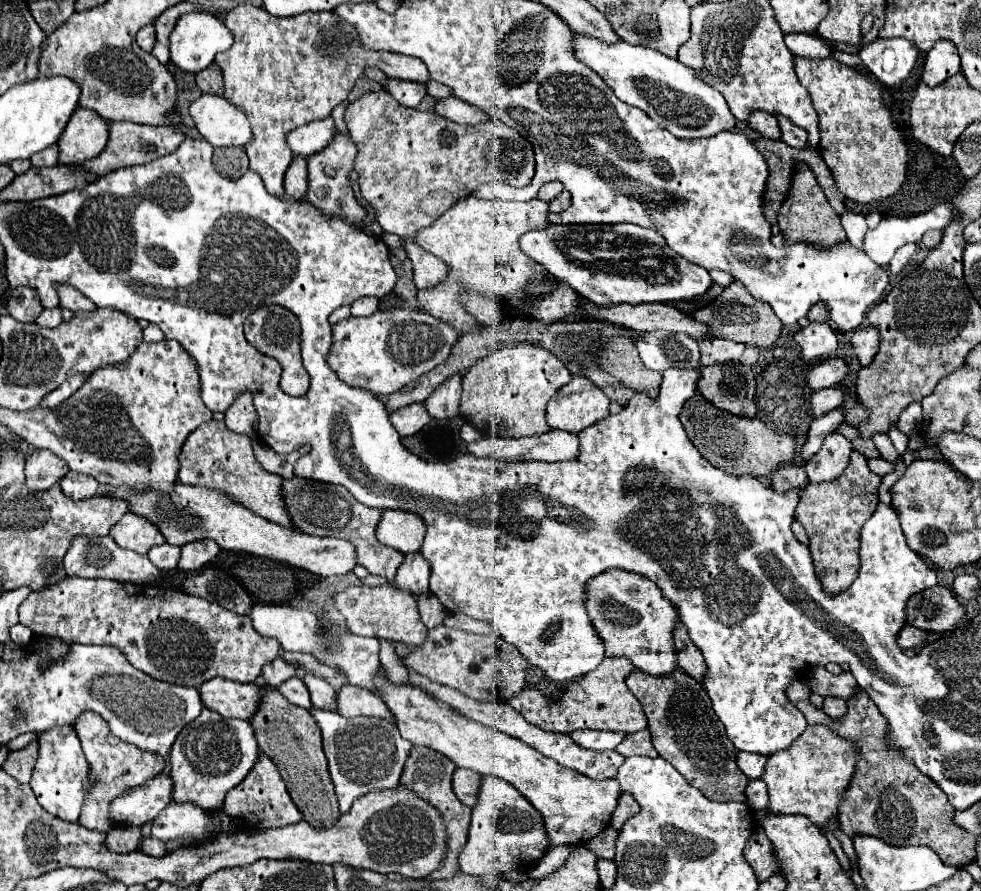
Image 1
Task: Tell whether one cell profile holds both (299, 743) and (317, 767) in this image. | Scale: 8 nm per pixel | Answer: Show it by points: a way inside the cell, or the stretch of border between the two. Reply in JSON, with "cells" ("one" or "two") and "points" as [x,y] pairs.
{"cells":"one","points":[[311,753]]}

